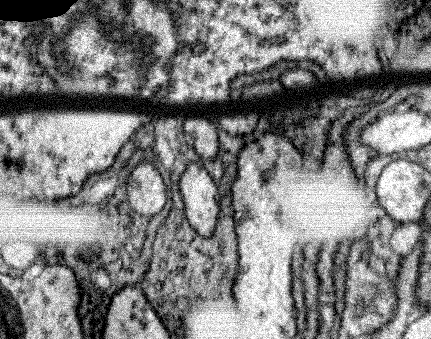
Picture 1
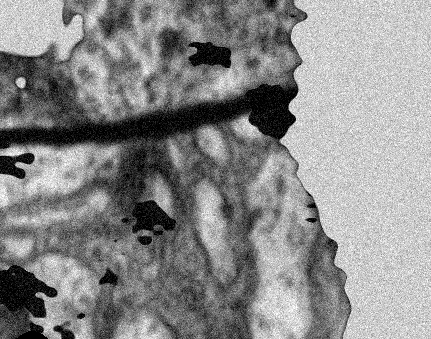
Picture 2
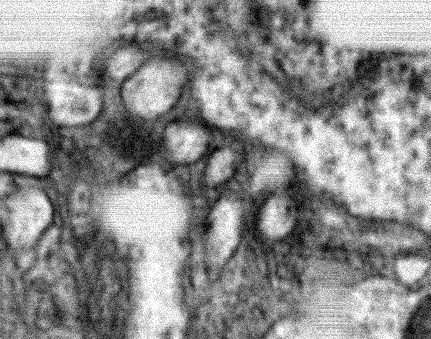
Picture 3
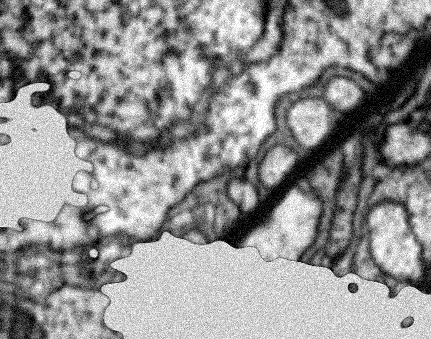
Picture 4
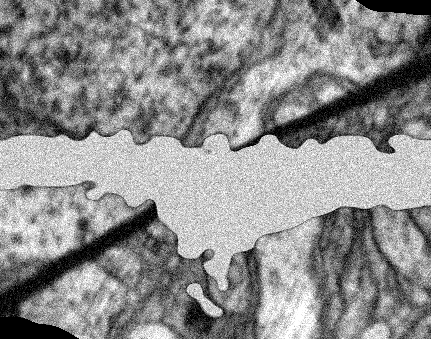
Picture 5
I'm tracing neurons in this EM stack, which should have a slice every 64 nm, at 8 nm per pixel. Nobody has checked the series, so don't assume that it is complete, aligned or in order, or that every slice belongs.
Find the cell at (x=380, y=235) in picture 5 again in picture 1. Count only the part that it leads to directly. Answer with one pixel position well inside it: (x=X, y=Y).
(x=403, y=188)

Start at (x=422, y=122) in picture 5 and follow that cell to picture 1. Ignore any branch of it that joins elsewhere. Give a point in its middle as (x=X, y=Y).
(x=397, y=134)

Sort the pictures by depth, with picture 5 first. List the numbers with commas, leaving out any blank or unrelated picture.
5, 4, 2, 3, 1

